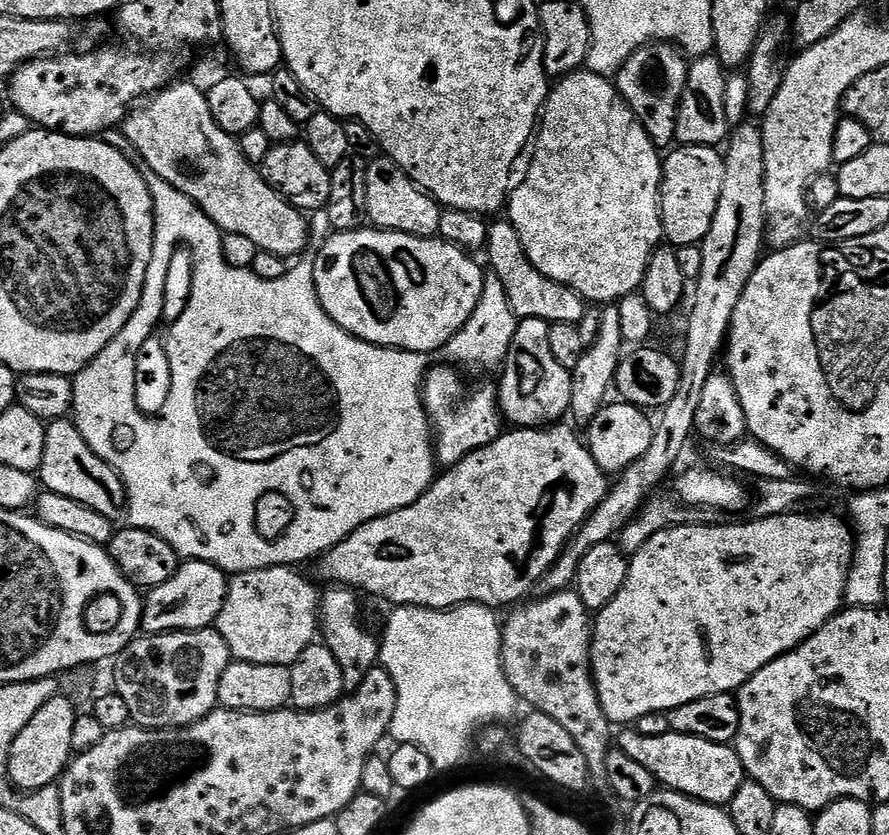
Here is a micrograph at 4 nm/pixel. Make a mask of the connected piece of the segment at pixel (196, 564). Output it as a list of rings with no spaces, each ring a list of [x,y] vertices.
[[[205,560],[181,563],[166,582],[147,593],[144,604],[143,631],[148,634],[162,632],[193,632],[199,628],[213,627],[226,602],[229,577],[221,568],[215,568]]]

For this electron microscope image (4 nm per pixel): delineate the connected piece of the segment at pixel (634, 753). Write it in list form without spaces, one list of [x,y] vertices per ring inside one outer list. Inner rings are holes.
[[[635,730],[621,732],[618,748],[654,774],[665,789],[692,796],[703,804],[728,806],[745,782],[746,773],[735,747],[673,731],[662,734],[662,738],[646,738]]]

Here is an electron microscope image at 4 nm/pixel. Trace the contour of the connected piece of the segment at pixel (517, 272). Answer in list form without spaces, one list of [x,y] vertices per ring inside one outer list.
[[[501,218],[497,224],[493,223],[488,229],[488,243],[486,253],[488,260],[492,263],[491,271],[506,286],[506,298],[510,298],[510,306],[516,311],[520,318],[538,318],[544,320],[547,324],[557,324],[563,320],[573,322],[583,321],[584,307],[586,301],[584,297],[579,296],[574,290],[546,278],[530,262],[526,250],[522,246],[522,238],[518,230],[514,230],[511,220]]]

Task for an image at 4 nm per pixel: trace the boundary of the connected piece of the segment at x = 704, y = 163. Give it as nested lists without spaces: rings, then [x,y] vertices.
[[[676,146],[663,157],[660,222],[663,239],[669,245],[685,248],[704,243],[706,234],[710,234],[710,222],[714,222],[714,210],[718,210],[718,198],[722,198],[723,177],[724,157],[715,147]]]

